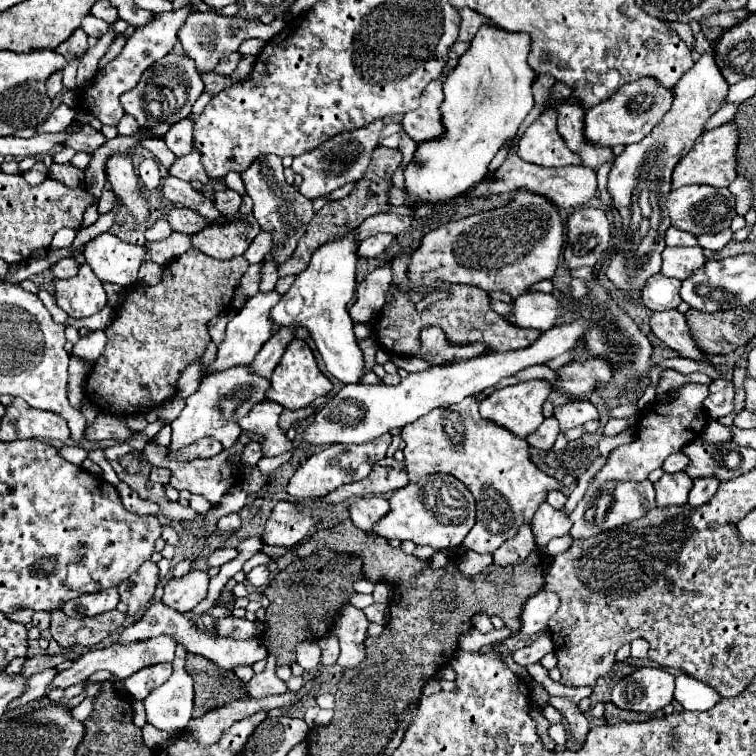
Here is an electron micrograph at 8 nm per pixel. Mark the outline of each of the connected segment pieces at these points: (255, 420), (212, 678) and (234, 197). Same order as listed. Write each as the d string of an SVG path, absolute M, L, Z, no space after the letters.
M263 400L253 410L239 420L241 430L253 432L261 436L261 448L263 456L279 456L287 454L293 448L293 442L287 438L287 434L279 428L279 416L283 412L283 406L277 406L277 402Z
M189 654L185 670L195 680L195 718L213 708L225 706L229 700L249 698L247 686L243 682L237 682L237 678L233 678L229 672L219 674L219 668L215 668L205 656Z
M223 190L223 192L215 192L215 208L223 214L237 214L239 212L239 204L241 204L241 196L235 190Z

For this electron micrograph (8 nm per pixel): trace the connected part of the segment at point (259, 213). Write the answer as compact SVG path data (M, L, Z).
M265 154L265 158L257 158L257 162L253 162L253 166L249 166L249 170L241 172L241 180L247 188L247 194L251 196L253 204L255 204L253 216L257 218L261 230L267 230L273 234L275 248L271 252L271 258L275 260L275 264L281 264L283 260L287 260L293 254L297 240L305 234L305 228L315 214L313 202L309 198L301 196L299 190L293 190L293 186L289 186L285 182L281 158L277 158L275 154Z

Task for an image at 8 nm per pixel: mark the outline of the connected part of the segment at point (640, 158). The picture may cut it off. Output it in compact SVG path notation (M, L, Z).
M713 50L701 54L693 68L675 84L673 104L663 120L641 142L625 146L625 152L615 158L609 172L609 192L613 196L613 208L617 208L623 220L623 240L615 246L617 254L611 258L607 276L633 302L639 298L645 282L661 268L661 252L669 228L665 196L671 192L671 172L705 132L707 120L727 102L729 84L715 64Z

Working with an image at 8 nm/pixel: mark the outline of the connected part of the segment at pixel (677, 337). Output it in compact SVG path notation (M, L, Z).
M663 310L663 312L653 312L649 326L653 334L665 342L669 348L677 350L679 356L697 360L697 362L707 362L705 354L697 348L697 344L689 336L689 328L685 324L685 316L677 310Z

